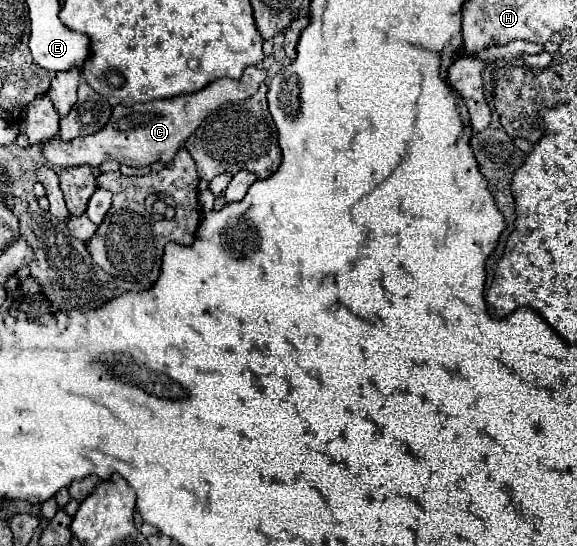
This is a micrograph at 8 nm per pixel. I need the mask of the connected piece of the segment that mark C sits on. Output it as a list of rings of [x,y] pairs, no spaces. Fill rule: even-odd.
[[[250,65],[244,69],[242,79],[238,81],[216,79],[198,93],[178,95],[172,99],[156,99],[150,103],[136,103],[132,107],[118,105],[112,109],[112,115],[102,131],[86,137],[76,137],[74,141],[68,143],[54,137],[40,145],[42,155],[54,167],[78,167],[78,165],[98,167],[104,161],[118,161],[128,167],[148,167],[152,163],[168,163],[172,161],[176,151],[184,145],[184,139],[198,129],[200,119],[204,119],[210,111],[214,111],[226,101],[248,99],[252,93],[256,93],[266,75],[268,75],[266,69]]]

